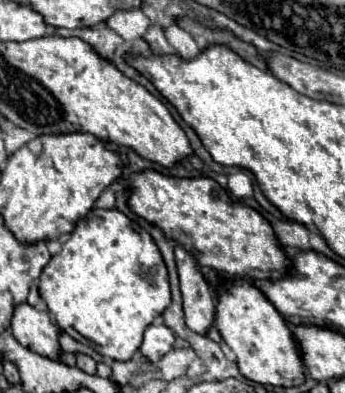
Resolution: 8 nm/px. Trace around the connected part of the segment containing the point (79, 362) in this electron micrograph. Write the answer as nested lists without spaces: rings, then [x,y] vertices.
[[[76,354],[76,366],[86,374],[96,374],[96,362],[86,354]]]

